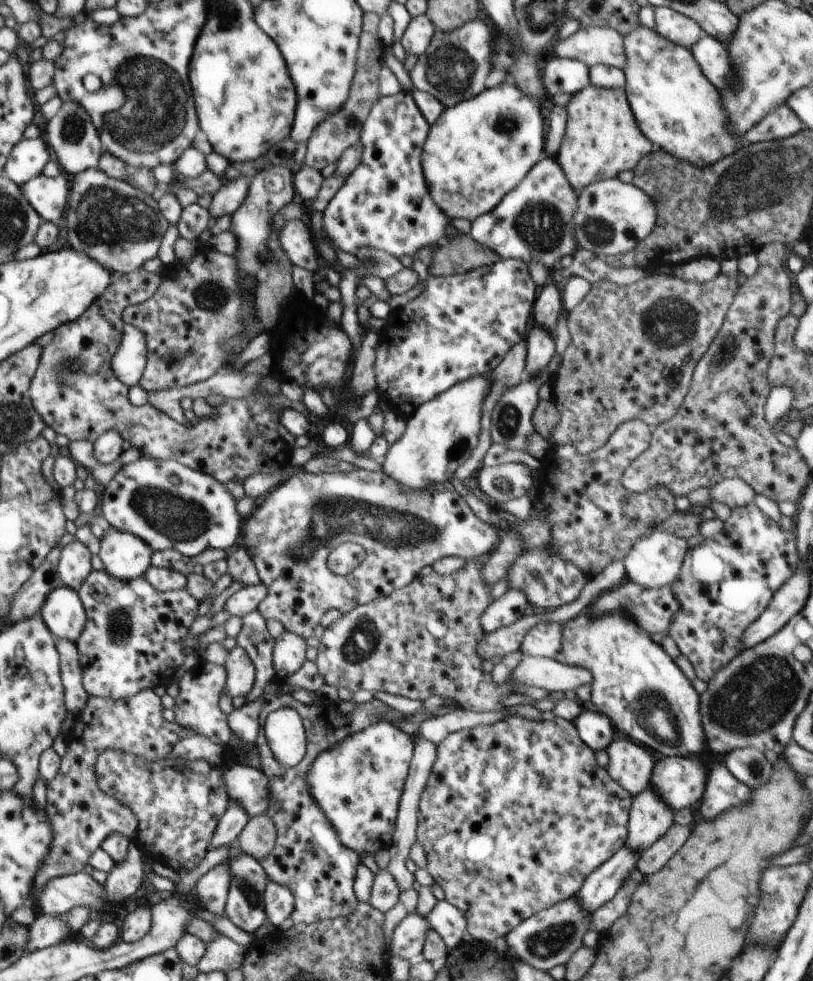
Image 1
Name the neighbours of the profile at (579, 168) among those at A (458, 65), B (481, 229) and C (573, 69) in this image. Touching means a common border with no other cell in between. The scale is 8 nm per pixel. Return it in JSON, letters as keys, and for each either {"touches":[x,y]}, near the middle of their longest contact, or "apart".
{"A":"apart","B":{"touches":[564,173]},"C":{"touches":[581,89]}}

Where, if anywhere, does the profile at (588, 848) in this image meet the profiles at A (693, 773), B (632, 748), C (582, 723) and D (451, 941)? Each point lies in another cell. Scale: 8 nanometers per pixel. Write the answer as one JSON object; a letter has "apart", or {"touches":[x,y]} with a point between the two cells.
{"A":{"touches":[661,798]},"B":{"touches":[621,785]},"C":{"touches":[581,738]},"D":{"touches":[463,915]}}

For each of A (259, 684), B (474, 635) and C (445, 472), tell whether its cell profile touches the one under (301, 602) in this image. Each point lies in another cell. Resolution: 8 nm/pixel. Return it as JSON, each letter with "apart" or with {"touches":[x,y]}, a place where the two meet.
{"A":{"touches":[261,615]},"B":{"touches":[381,595]},"C":{"touches":[403,485]}}

